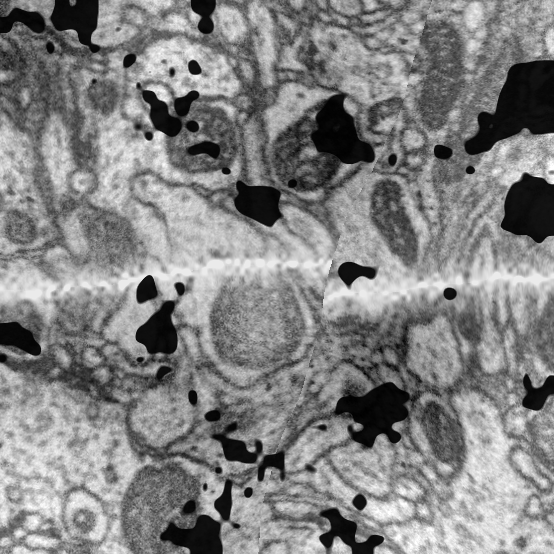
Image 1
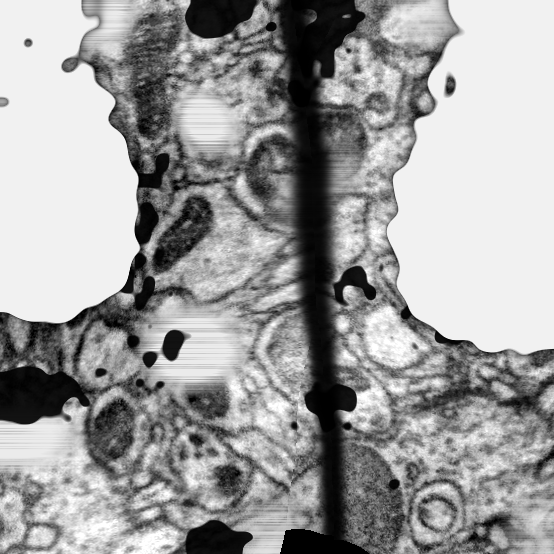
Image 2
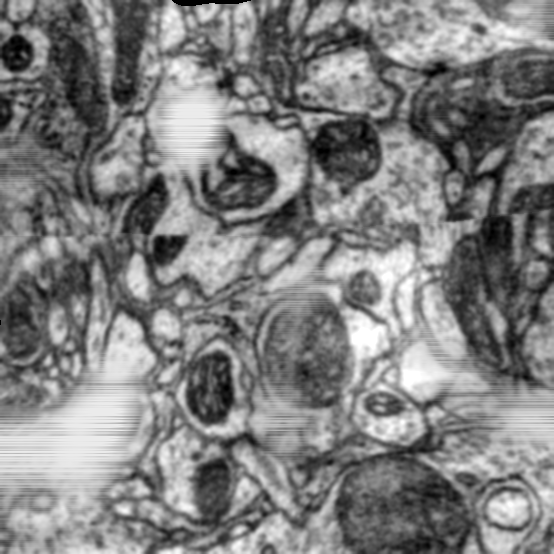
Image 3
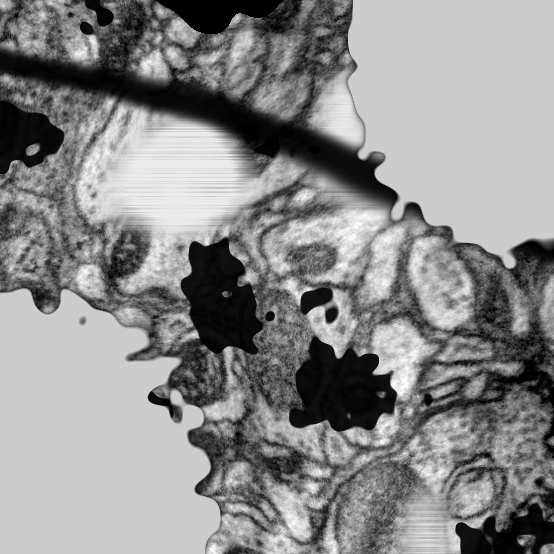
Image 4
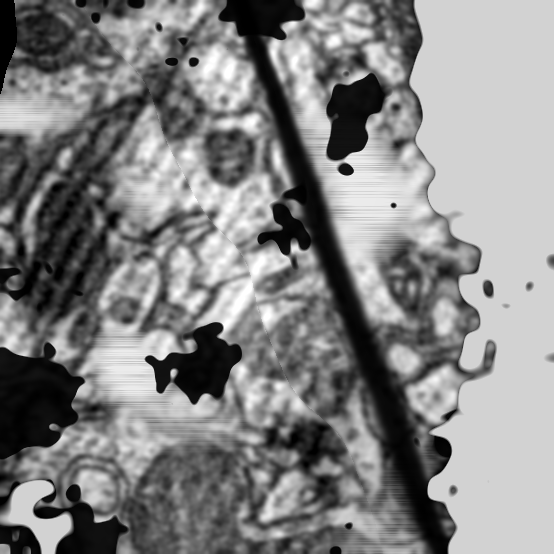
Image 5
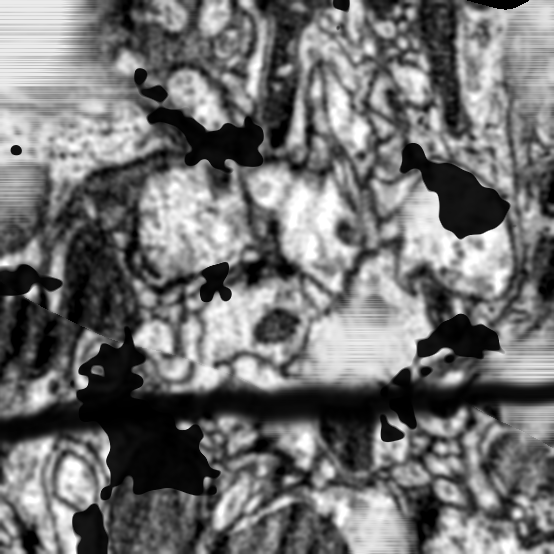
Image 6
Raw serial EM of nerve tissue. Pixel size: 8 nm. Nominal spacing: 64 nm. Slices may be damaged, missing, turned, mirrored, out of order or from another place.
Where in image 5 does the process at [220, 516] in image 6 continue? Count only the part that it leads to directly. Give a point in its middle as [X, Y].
[282, 498]

